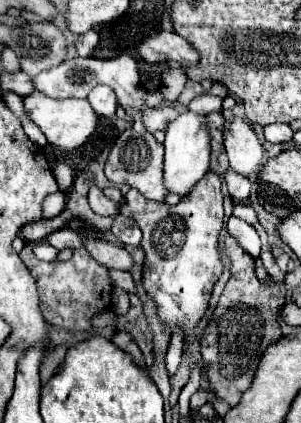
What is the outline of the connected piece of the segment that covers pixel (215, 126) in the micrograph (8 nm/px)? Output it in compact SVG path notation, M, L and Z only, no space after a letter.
M219 111L209 113L209 137L211 137L211 169L217 167L217 155L223 149L223 115Z

